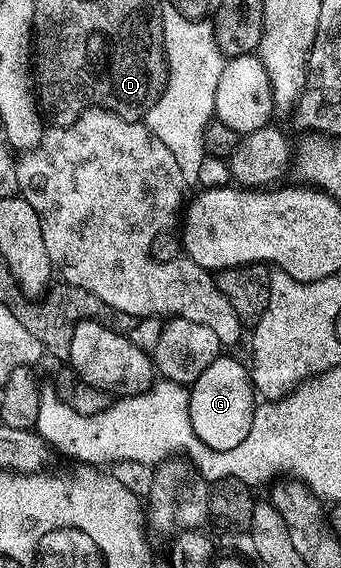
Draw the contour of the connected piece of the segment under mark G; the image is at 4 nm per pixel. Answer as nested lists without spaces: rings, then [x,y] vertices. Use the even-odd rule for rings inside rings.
[[[226,356],[215,358],[213,364],[209,364],[209,368],[205,368],[205,372],[201,372],[201,376],[190,383],[189,391],[189,420],[192,421],[193,432],[208,451],[228,450],[249,436],[257,395],[244,363],[242,366],[237,359]]]

